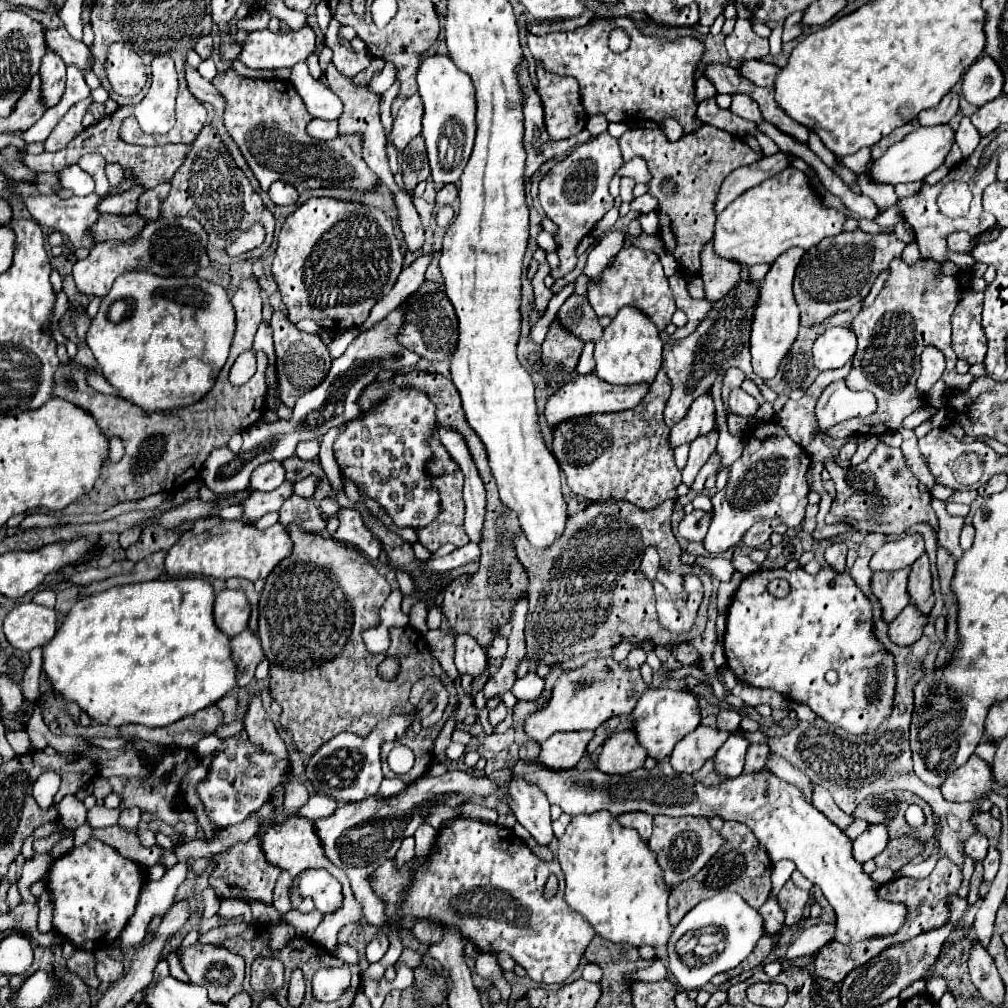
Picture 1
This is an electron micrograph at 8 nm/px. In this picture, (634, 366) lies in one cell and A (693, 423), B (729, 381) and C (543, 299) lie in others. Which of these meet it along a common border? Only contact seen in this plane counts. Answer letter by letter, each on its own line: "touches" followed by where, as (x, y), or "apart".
A: apart
B: apart
C: apart

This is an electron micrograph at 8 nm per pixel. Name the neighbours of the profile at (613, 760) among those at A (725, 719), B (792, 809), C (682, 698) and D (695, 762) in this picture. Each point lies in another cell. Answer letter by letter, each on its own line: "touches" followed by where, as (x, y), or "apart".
A: apart
B: touches (616, 774)
C: touches (638, 740)
D: apart

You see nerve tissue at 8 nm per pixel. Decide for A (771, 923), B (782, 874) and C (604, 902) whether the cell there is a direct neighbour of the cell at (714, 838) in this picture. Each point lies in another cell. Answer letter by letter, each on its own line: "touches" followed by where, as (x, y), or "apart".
A: apart
B: apart
C: touches (659, 864)

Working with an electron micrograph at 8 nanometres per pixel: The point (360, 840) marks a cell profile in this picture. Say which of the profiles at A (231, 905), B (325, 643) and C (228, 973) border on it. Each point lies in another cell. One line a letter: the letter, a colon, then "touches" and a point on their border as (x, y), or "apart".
A: apart
B: touches (416, 779)
C: apart

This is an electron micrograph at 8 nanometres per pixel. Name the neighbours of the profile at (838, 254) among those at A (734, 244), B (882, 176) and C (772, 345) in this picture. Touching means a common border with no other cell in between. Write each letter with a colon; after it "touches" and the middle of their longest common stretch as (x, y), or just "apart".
A: touches (824, 238)
B: apart
C: touches (792, 289)

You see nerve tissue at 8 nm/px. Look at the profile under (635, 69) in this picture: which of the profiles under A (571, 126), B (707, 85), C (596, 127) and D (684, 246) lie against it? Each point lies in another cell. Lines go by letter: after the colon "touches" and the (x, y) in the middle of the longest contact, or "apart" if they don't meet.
A: touches (570, 76)
B: touches (695, 92)
C: touches (602, 116)
D: touches (696, 131)

